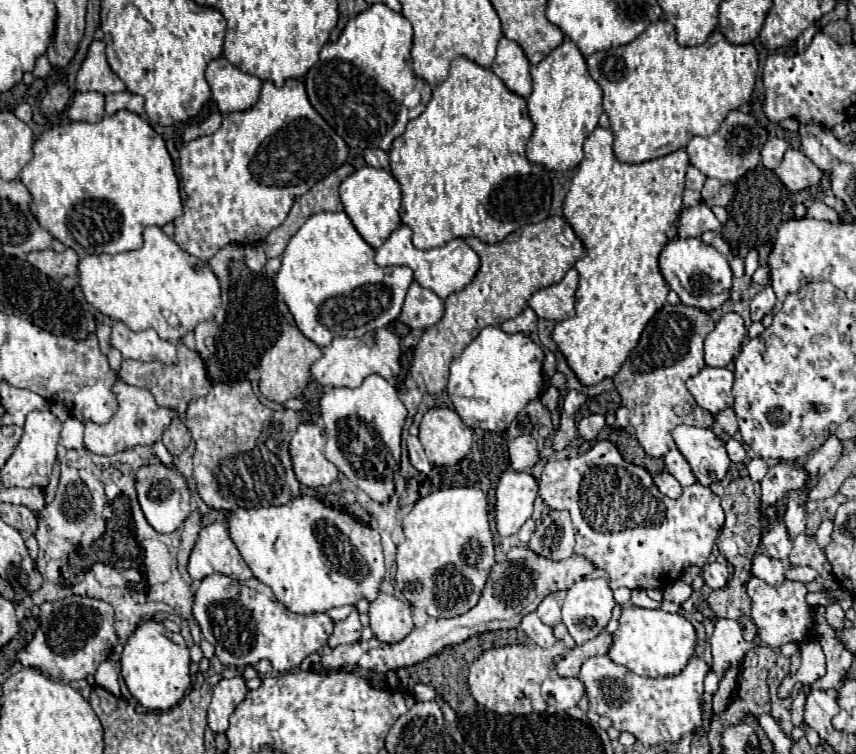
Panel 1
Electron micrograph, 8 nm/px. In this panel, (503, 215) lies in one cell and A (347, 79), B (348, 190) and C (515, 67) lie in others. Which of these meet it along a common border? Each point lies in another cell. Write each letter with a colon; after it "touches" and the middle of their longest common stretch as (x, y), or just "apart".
A: touches (412, 119)
B: touches (400, 194)
C: touches (506, 85)

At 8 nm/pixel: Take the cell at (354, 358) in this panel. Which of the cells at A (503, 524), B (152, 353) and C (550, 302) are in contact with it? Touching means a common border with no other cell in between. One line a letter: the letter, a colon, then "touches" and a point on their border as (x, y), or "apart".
A: apart
B: apart
C: apart

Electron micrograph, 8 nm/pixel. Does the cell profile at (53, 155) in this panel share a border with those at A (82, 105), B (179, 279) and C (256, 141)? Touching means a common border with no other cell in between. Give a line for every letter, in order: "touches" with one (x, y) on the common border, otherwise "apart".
A: touches (86, 121)
B: touches (123, 251)
C: touches (179, 180)

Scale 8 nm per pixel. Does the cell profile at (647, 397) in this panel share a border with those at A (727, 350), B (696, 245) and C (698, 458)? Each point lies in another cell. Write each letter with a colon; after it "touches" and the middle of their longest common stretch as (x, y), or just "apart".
A: touches (703, 344)
B: touches (695, 307)
C: touches (685, 424)

